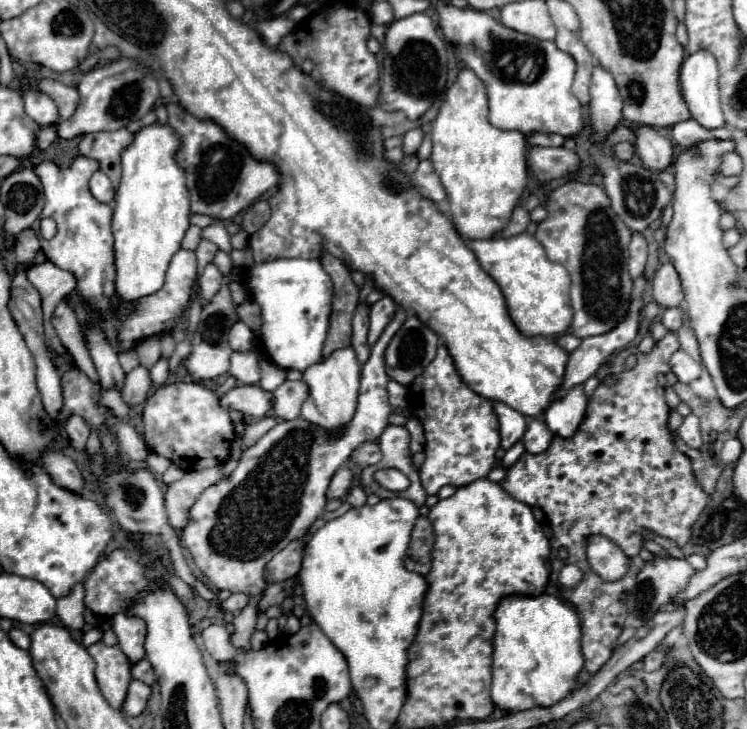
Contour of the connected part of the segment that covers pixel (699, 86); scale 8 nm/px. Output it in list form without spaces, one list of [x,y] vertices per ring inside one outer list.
[[[698,50],[684,58],[680,86],[690,106],[692,118],[698,120],[704,128],[718,128],[724,124],[718,78],[718,62],[708,50]]]

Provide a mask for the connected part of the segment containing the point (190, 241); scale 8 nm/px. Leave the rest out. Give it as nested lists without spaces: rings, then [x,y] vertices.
[[[190,226],[190,228],[186,230],[186,234],[184,234],[182,248],[186,248],[186,250],[196,250],[196,246],[198,246],[200,240],[202,240],[202,236],[200,236],[200,228],[198,228],[198,226]]]

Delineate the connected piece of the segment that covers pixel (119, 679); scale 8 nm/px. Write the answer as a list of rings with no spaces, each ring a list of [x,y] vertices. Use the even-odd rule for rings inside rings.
[[[102,642],[92,644],[88,652],[96,662],[96,680],[102,696],[112,708],[122,712],[128,694],[128,684],[132,680],[128,658],[122,654],[120,648],[106,646]]]

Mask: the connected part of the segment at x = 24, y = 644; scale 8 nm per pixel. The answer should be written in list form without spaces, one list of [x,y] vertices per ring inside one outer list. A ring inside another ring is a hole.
[[[12,628],[12,630],[8,632],[8,636],[10,636],[10,640],[12,640],[18,648],[28,648],[28,646],[30,646],[30,636],[28,636],[26,632],[22,632],[20,628]]]

